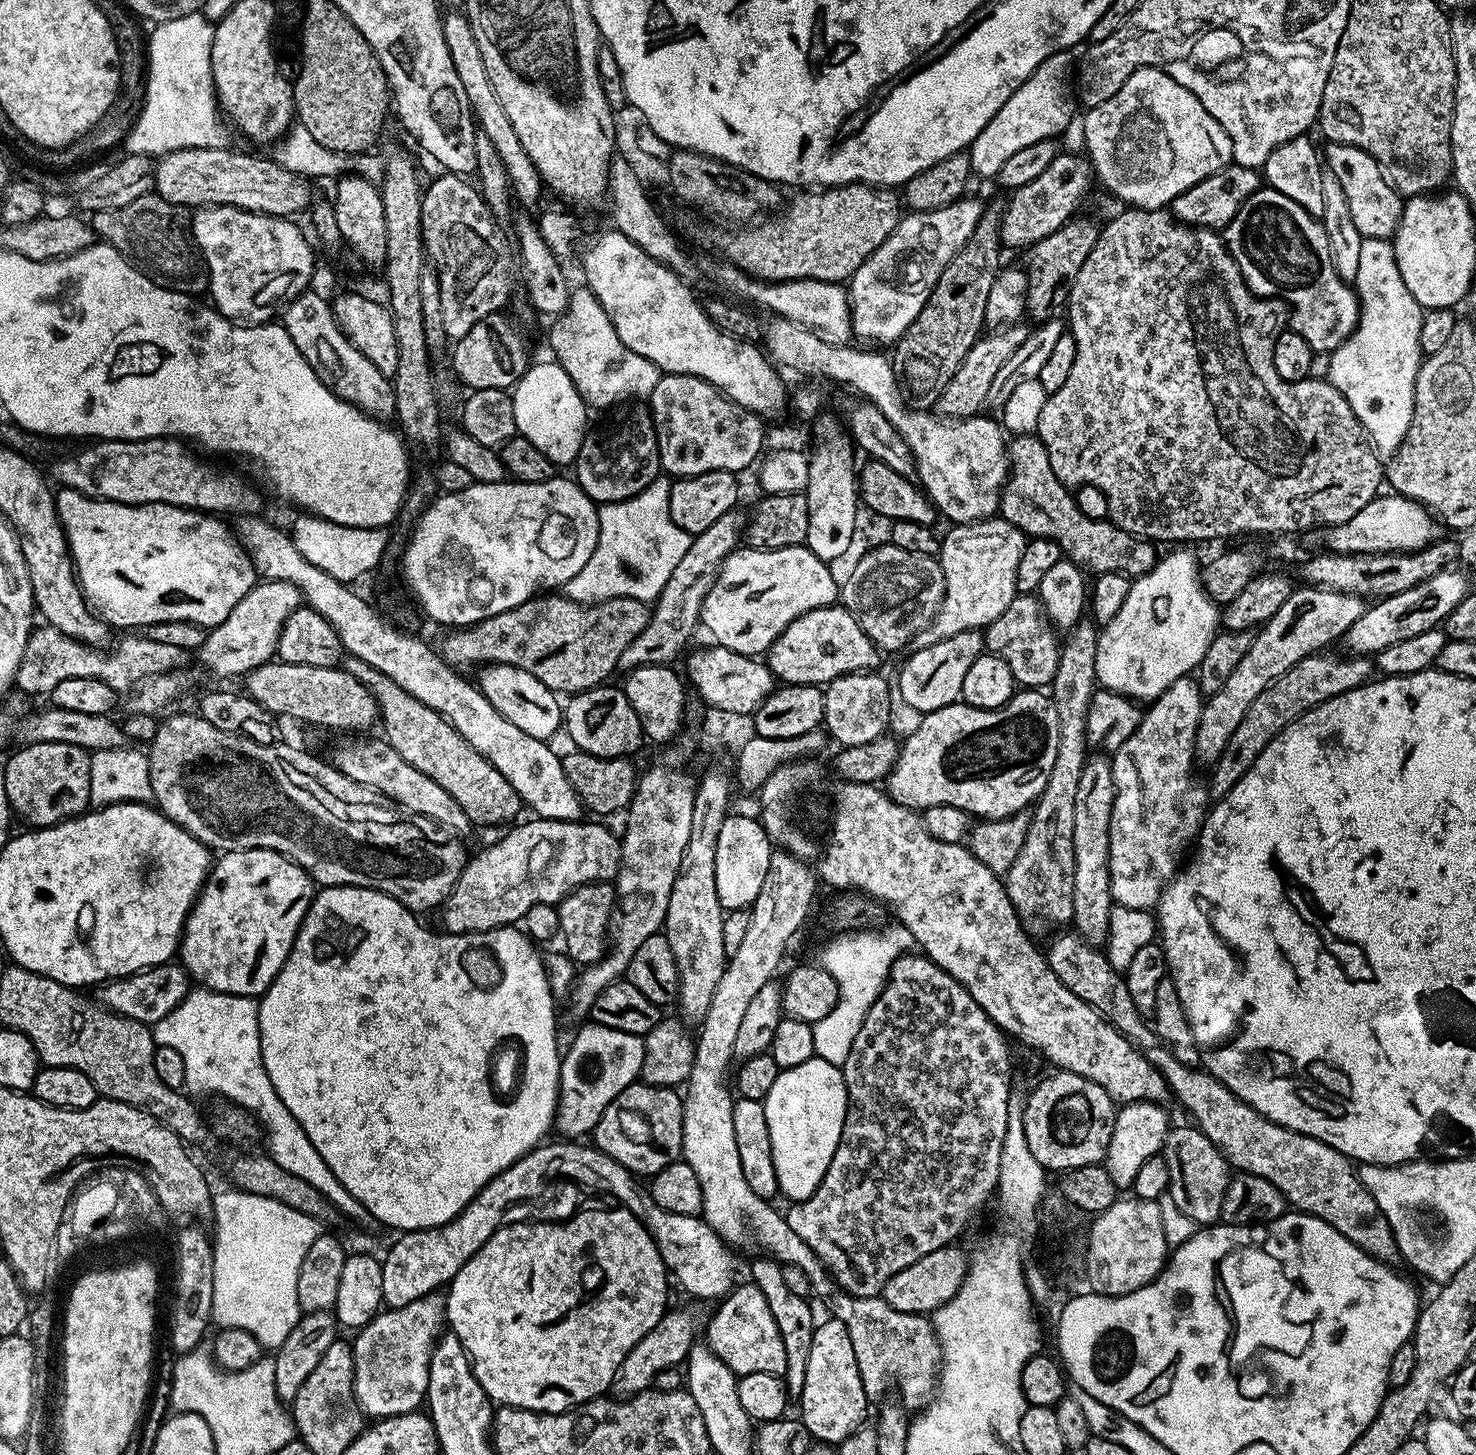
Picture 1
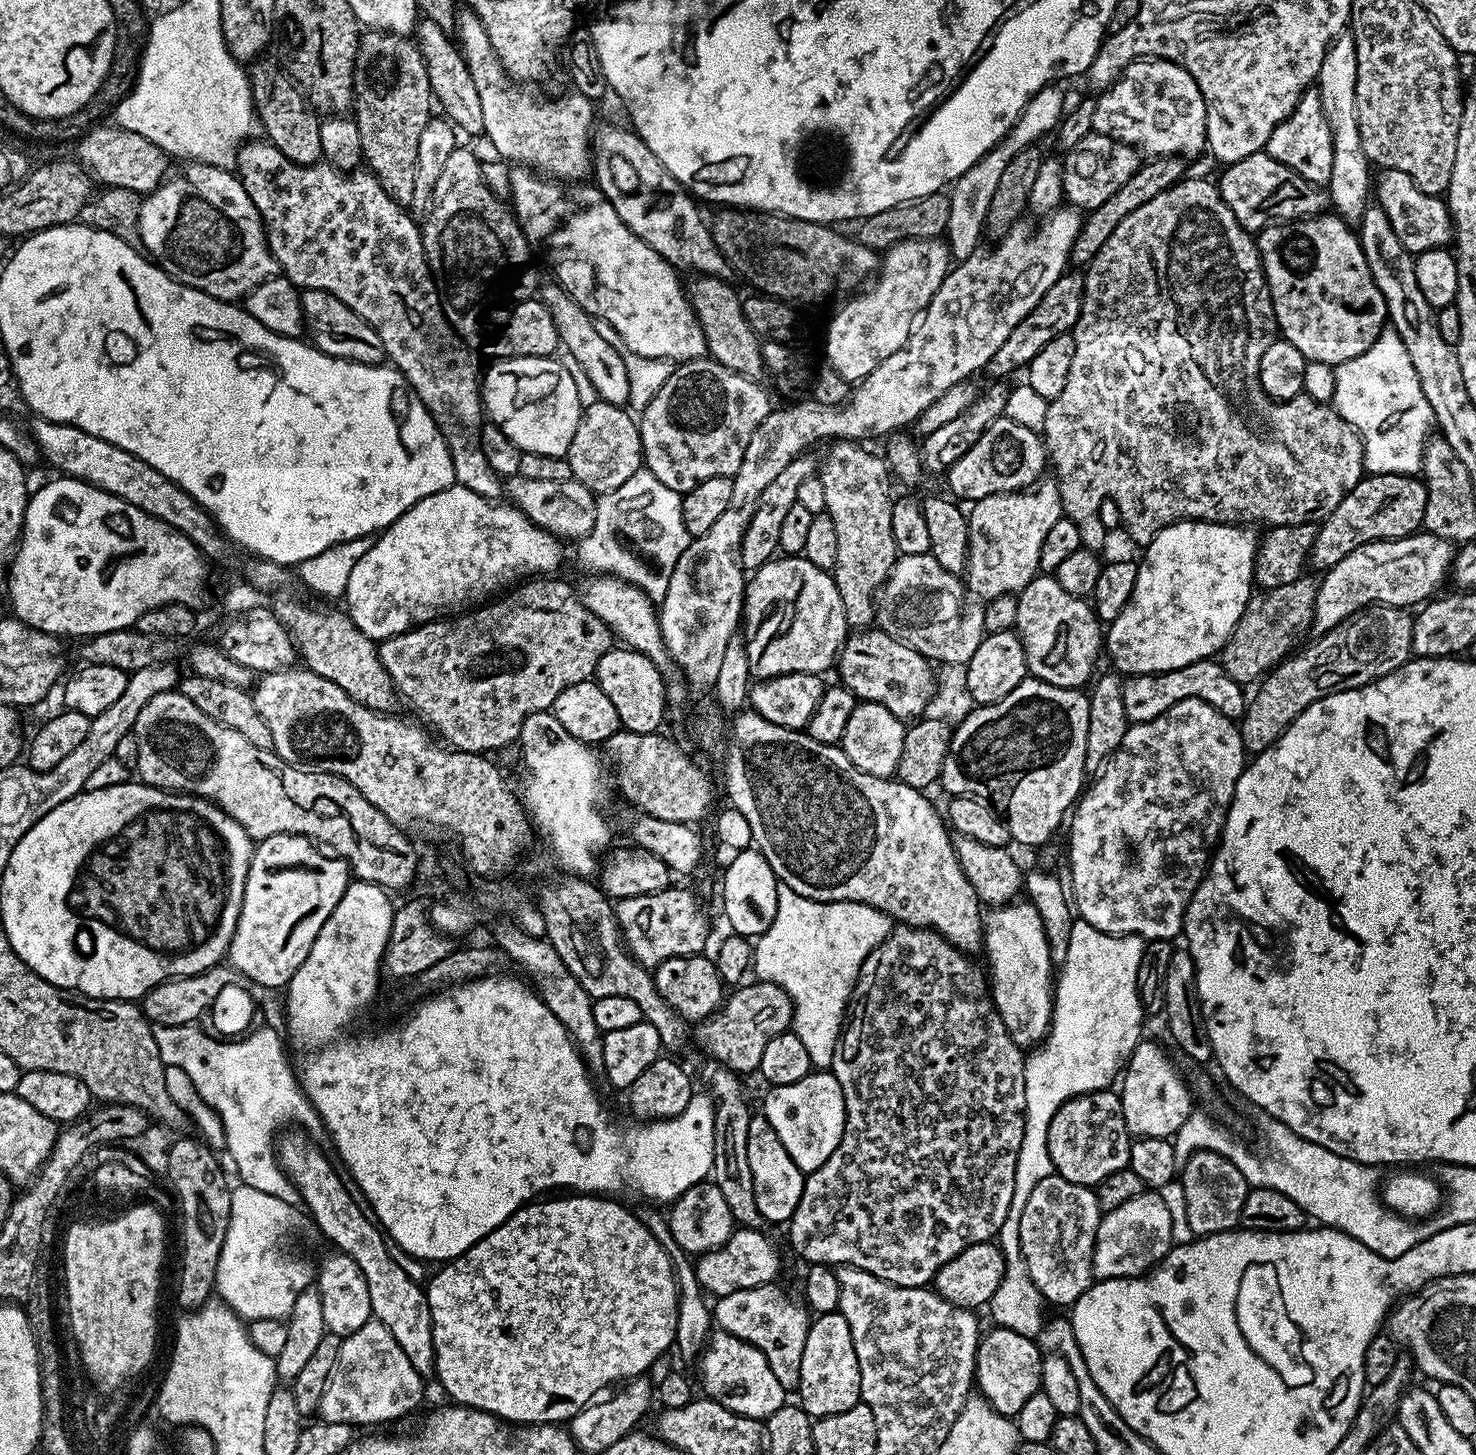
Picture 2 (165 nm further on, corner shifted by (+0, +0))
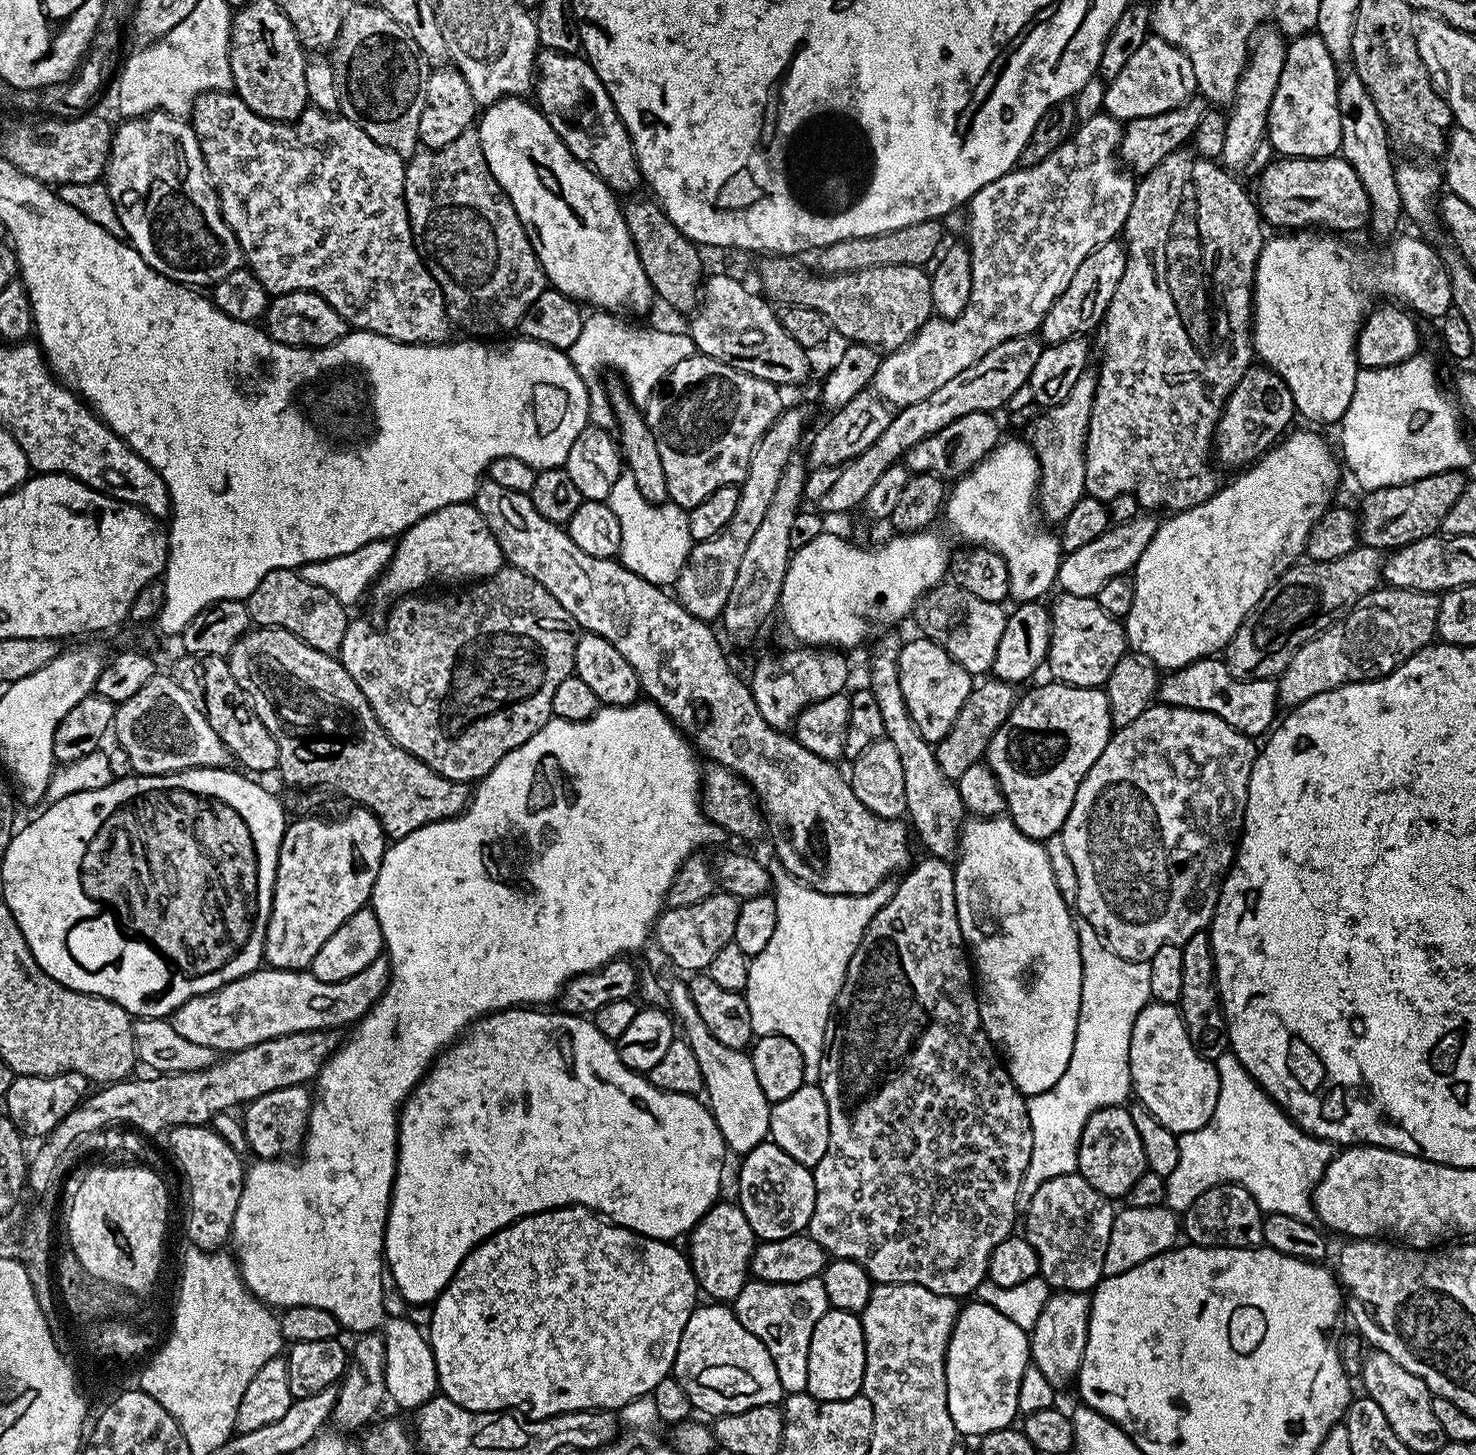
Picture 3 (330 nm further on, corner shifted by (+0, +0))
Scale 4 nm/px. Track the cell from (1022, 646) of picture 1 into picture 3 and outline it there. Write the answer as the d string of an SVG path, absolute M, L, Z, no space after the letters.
M1061 591L1056 601L1050 604L1052 613L1052 629L1048 643L1047 671L1052 671L1051 679L1061 684L1073 684L1076 688L1099 688L1107 685L1110 670L1118 666L1118 662L1126 654L1124 625L1117 617L1106 614L1102 606L1098 606L1095 598L1078 597Z

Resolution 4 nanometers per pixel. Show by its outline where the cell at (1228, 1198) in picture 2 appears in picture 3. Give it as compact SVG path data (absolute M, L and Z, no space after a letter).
M1222 1183L1199 1194L1182 1214L1187 1243L1198 1248L1259 1248L1264 1244L1264 1216L1240 1184Z

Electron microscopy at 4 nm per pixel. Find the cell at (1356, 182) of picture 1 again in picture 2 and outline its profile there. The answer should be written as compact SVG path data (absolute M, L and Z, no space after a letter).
M1386 168L1379 175L1374 180L1375 203L1380 205L1390 220L1390 226L1394 226L1394 234L1398 234L1398 242L1402 242L1408 252L1419 254L1432 248L1448 248L1453 243L1452 215L1441 197L1418 190L1410 174L1402 174L1402 170Z

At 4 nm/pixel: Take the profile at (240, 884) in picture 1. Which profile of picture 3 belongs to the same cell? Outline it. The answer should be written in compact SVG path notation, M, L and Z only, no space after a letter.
M349 809L337 820L304 816L284 829L264 943L264 960L271 967L307 969L326 938L372 899L386 847L384 828L368 809Z

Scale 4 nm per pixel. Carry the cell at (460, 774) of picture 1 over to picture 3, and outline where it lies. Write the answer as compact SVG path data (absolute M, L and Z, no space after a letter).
M279 568L254 586L247 598L248 619L253 625L262 628L281 628L290 630L306 646L314 646L314 650L322 650L329 654L339 653L342 637L346 634L346 626L350 619L349 609L330 590L322 590L322 586L314 586L314 582L306 582L299 571L291 568Z

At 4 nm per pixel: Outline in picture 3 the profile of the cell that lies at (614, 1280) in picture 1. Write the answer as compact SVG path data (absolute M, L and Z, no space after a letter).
M574 1206L569 1212L552 1212L552 1216L536 1216L524 1220L524 1224L509 1224L500 1228L493 1236L483 1240L481 1244L477 1244L475 1248L469 1252L468 1257L458 1266L458 1270L453 1274L452 1281L445 1286L436 1297L431 1305L432 1325L427 1326L426 1335L432 1345L434 1362L437 1364L437 1382L439 1391L443 1395L450 1397L454 1402L458 1402L458 1406L462 1406L466 1410L474 1410L475 1412L503 1412L505 1410L527 1410L533 1417L553 1416L554 1414L562 1414L563 1412L573 1412L574 1410L586 1410L587 1408L595 1408L597 1410L623 1410L631 1400L637 1400L639 1396L646 1396L652 1393L654 1386L658 1386L658 1382L662 1382L662 1378L666 1378L672 1371L678 1354L678 1342L682 1338L682 1330L686 1330L686 1322L690 1318L692 1309L697 1307L698 1289L696 1286L696 1275L692 1272L692 1265L685 1253L676 1249L675 1243L667 1240L655 1240L649 1236L643 1236L640 1232L632 1232L629 1228L621 1228L620 1225L611 1222L605 1222L598 1218L595 1211L579 1206Z

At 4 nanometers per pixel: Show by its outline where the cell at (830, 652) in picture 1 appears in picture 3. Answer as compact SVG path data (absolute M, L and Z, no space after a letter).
M927 638L919 639L912 640L909 644L907 641L900 649L900 657L896 659L898 682L902 688L902 698L906 700L906 706L910 710L922 738L926 738L929 744L935 746L940 743L942 738L946 738L946 734L950 734L950 726L954 726L966 698L973 690L974 678L957 660L950 658L946 654L946 650L942 650L942 646L938 646L933 640Z

